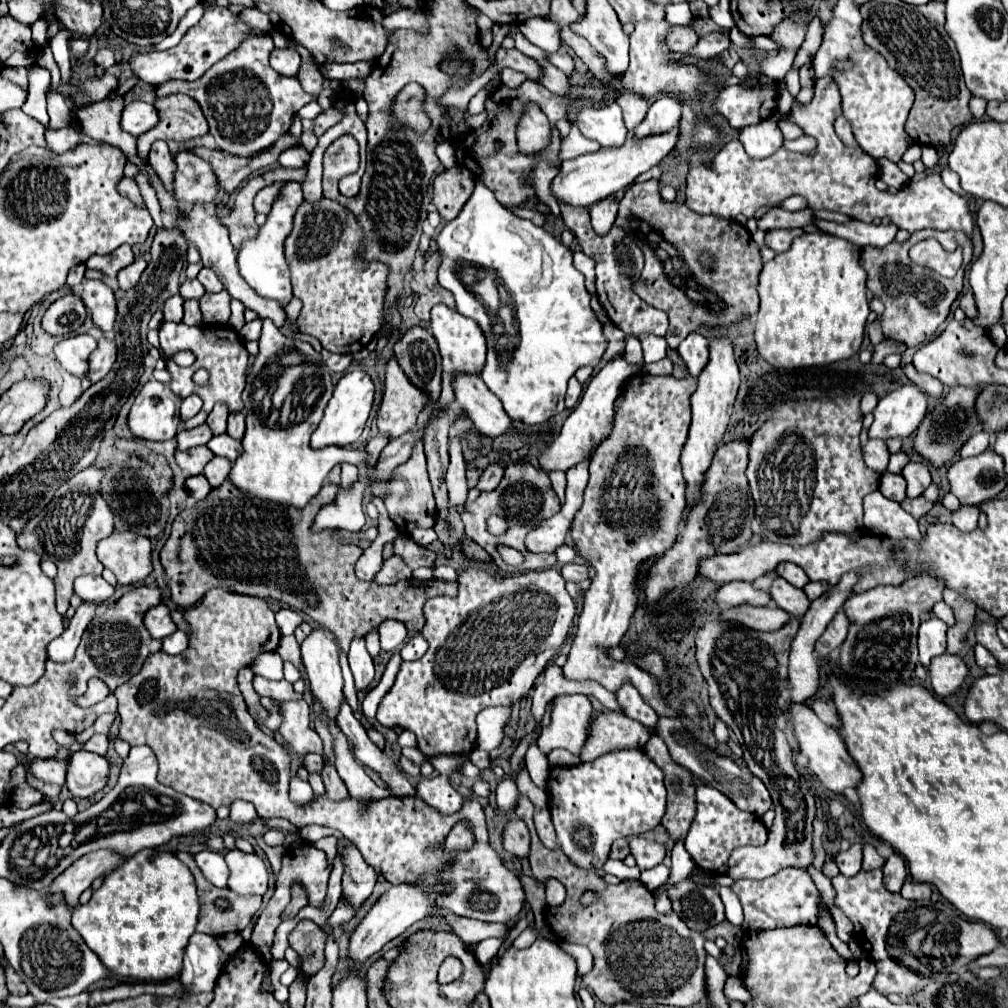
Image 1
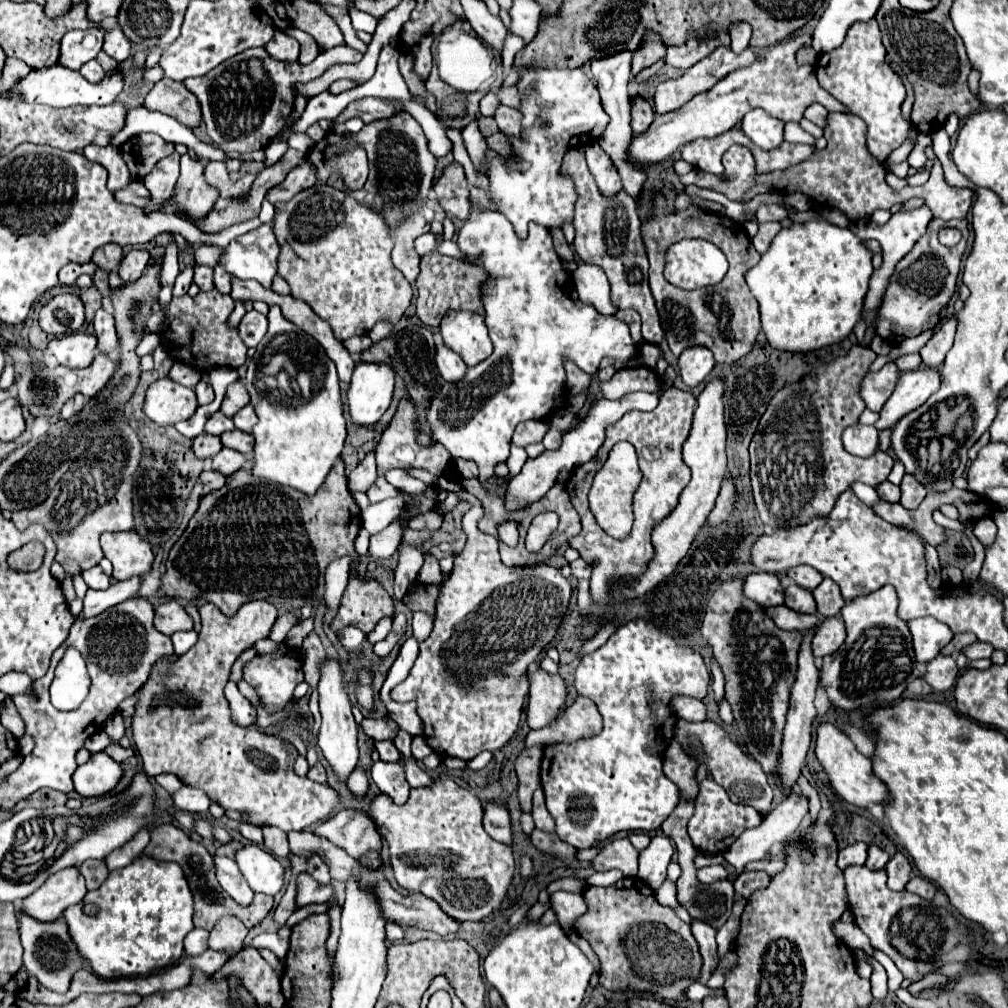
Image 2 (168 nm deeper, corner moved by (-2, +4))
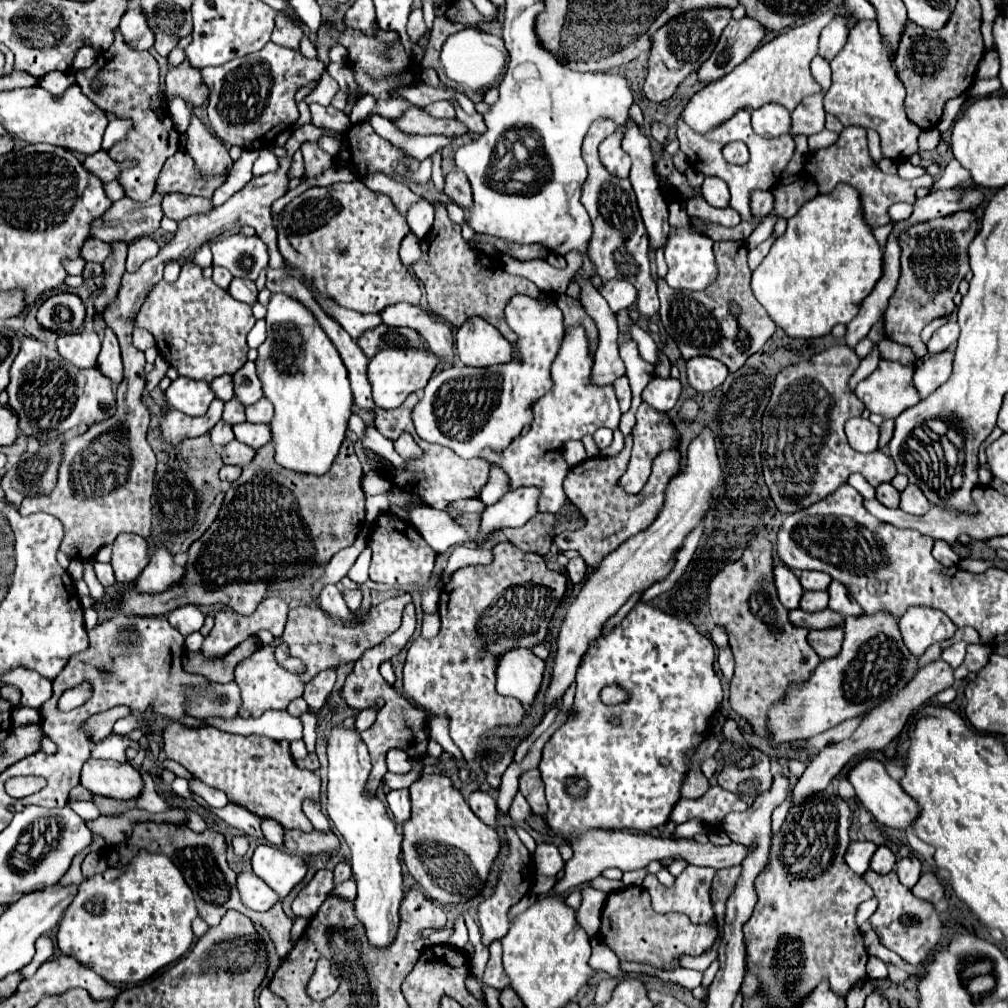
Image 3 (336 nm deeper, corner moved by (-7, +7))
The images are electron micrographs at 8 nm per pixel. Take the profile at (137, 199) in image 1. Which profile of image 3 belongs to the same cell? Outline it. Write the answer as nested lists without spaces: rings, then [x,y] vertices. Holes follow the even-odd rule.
[[[105,149],[97,151],[95,155],[87,155],[85,163],[83,163],[91,173],[95,173],[99,179],[103,181],[113,181],[119,177],[119,171],[123,169],[121,163],[115,163],[115,159],[109,157],[109,153]]]

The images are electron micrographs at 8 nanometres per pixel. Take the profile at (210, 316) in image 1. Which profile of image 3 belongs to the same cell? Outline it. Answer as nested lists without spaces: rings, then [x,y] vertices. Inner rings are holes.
[[[187,261],[175,283],[159,281],[145,299],[135,325],[155,335],[161,355],[179,375],[195,381],[211,381],[219,375],[233,375],[247,361],[247,333],[255,317],[247,303],[239,303],[211,279],[203,279],[201,269]]]

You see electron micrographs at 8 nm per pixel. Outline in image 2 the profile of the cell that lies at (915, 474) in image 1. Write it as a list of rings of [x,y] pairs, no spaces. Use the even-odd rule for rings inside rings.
[[[910,474],[904,476],[902,484],[900,484],[900,490],[902,490],[902,498],[900,498],[900,504],[906,508],[906,510],[914,510],[920,506],[920,502],[924,500],[926,496],[926,488]]]

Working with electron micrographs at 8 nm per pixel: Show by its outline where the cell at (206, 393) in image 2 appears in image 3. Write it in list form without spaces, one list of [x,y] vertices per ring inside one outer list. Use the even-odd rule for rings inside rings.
[[[221,375],[221,377],[217,377],[217,379],[213,379],[211,383],[209,383],[209,387],[211,387],[211,391],[215,393],[215,397],[219,397],[219,399],[223,399],[223,401],[229,401],[229,399],[233,399],[233,381],[231,381],[231,375]]]

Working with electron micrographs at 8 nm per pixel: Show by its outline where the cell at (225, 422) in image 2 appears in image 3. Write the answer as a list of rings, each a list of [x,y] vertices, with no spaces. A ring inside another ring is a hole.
[[[235,397],[225,403],[223,421],[229,423],[229,425],[237,425],[237,423],[243,423],[245,421],[245,407]]]

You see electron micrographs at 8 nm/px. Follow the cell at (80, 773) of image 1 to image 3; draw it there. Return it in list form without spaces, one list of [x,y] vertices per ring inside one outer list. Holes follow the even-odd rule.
[[[89,759],[81,771],[81,785],[93,795],[133,799],[139,797],[143,781],[135,767],[113,759]]]

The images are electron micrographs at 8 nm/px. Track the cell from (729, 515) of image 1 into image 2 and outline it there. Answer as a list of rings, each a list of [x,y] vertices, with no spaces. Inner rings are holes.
[[[724,478],[724,482],[722,482],[722,490],[720,490],[720,496],[718,496],[718,500],[716,500],[716,506],[714,506],[714,510],[710,512],[710,516],[708,516],[708,524],[718,526],[718,524],[726,522],[726,520],[730,518],[730,512],[732,512],[734,504],[736,504],[734,484],[732,484],[730,478]]]

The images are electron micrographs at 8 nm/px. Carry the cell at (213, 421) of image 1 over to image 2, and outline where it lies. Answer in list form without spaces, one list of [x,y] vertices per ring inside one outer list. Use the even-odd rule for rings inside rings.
[[[238,378],[234,384],[228,386],[226,390],[226,398],[222,402],[222,412],[226,416],[234,416],[240,408],[244,408],[246,404],[250,402],[250,396],[248,396],[248,390],[246,390],[246,384],[242,382],[242,378]]]

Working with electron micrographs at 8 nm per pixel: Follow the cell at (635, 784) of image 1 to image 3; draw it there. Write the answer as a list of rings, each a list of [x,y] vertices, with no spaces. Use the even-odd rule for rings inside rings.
[[[637,603],[607,637],[599,637],[589,645],[577,669],[573,709],[579,715],[551,735],[539,763],[549,803],[545,819],[555,835],[579,835],[579,831],[589,829],[633,829],[649,833],[669,821],[681,797],[679,787],[687,773],[687,755],[703,741],[709,719],[723,701],[721,681],[713,671],[713,661],[713,643],[689,621],[675,619],[645,603]],[[607,685],[619,685],[629,699],[617,705],[601,703],[599,693]],[[611,719],[619,719],[619,723],[615,725]],[[663,759],[671,763],[663,765]]]

